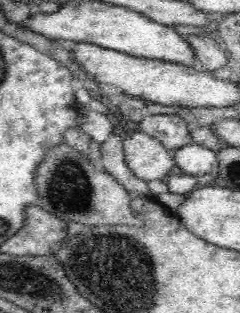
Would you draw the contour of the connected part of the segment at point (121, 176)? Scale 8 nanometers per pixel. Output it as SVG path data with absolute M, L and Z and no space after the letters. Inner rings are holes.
M112 132L111 136L109 136L103 144L100 144L100 146L102 156L98 163L99 165L108 173L111 173L111 175L113 175L113 177L115 177L115 179L117 179L133 196L138 195L140 197L145 196L153 198L153 192L151 192L151 188L147 186L147 182L135 178L127 168L123 136Z

